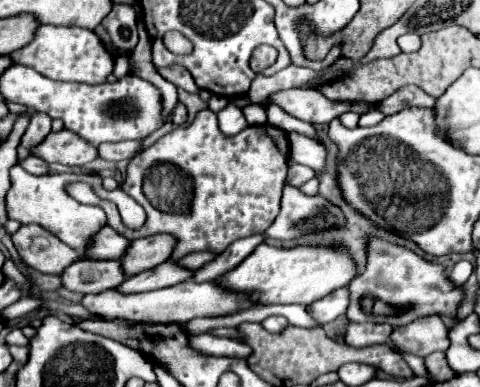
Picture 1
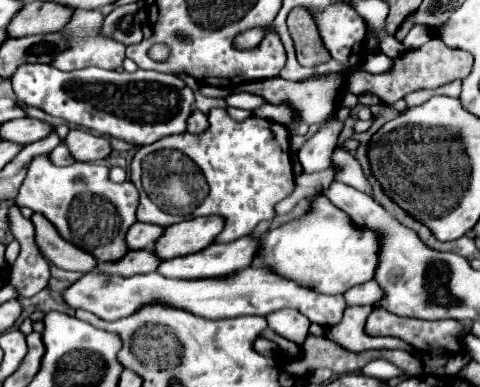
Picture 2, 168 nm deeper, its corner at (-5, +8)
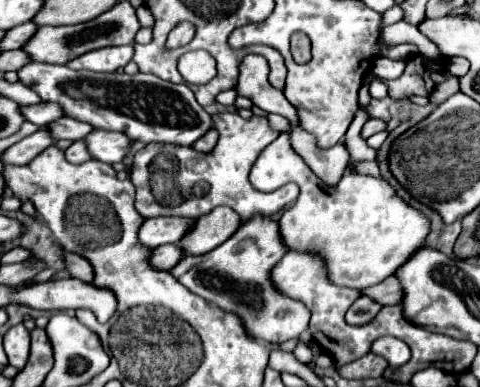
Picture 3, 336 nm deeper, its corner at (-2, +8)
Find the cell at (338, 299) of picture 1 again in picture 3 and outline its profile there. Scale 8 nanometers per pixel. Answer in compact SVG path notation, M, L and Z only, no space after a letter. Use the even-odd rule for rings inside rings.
M390 276L390 278L382 280L376 286L364 288L362 294L368 296L368 298L372 298L372 300L376 300L382 306L386 306L386 304L398 304L398 300L400 300L400 284L398 284L398 280L394 280Z

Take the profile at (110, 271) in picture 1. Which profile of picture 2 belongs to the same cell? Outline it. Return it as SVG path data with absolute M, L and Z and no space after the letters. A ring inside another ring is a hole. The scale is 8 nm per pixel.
M129 250L125 254L125 258L119 260L119 262L109 262L109 264L99 262L97 272L135 276L135 274L155 272L159 264L161 264L161 258L157 254L153 254L151 250Z

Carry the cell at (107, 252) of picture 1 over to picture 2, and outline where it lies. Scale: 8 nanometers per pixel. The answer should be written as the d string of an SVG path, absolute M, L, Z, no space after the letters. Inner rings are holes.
M135 222L129 232L127 232L127 246L131 250L145 250L151 248L159 238L161 232L165 232L163 226L157 224L145 224L145 222Z

